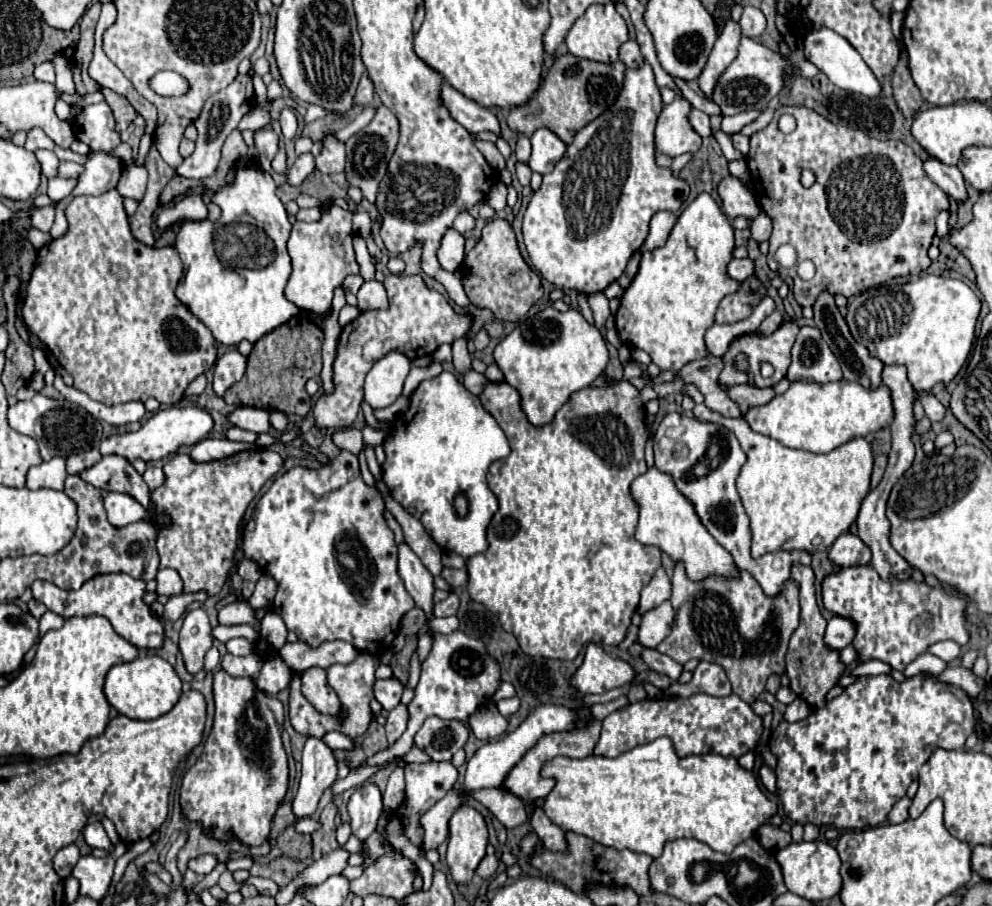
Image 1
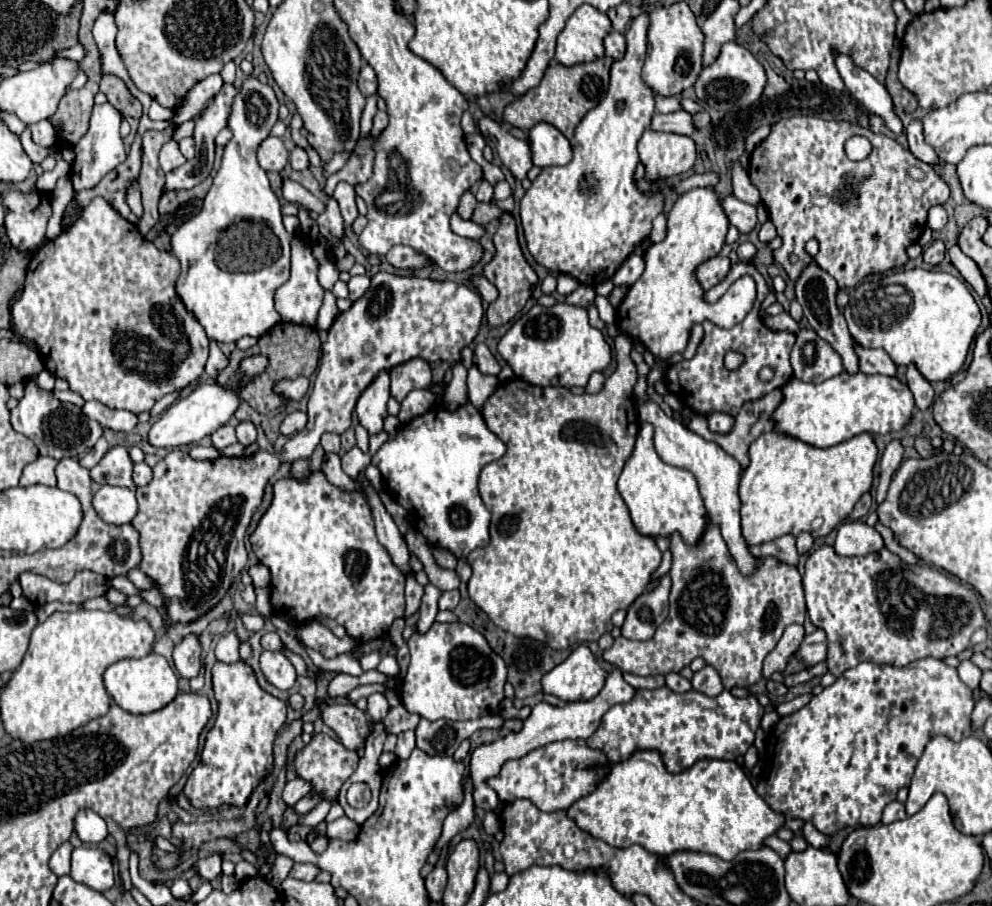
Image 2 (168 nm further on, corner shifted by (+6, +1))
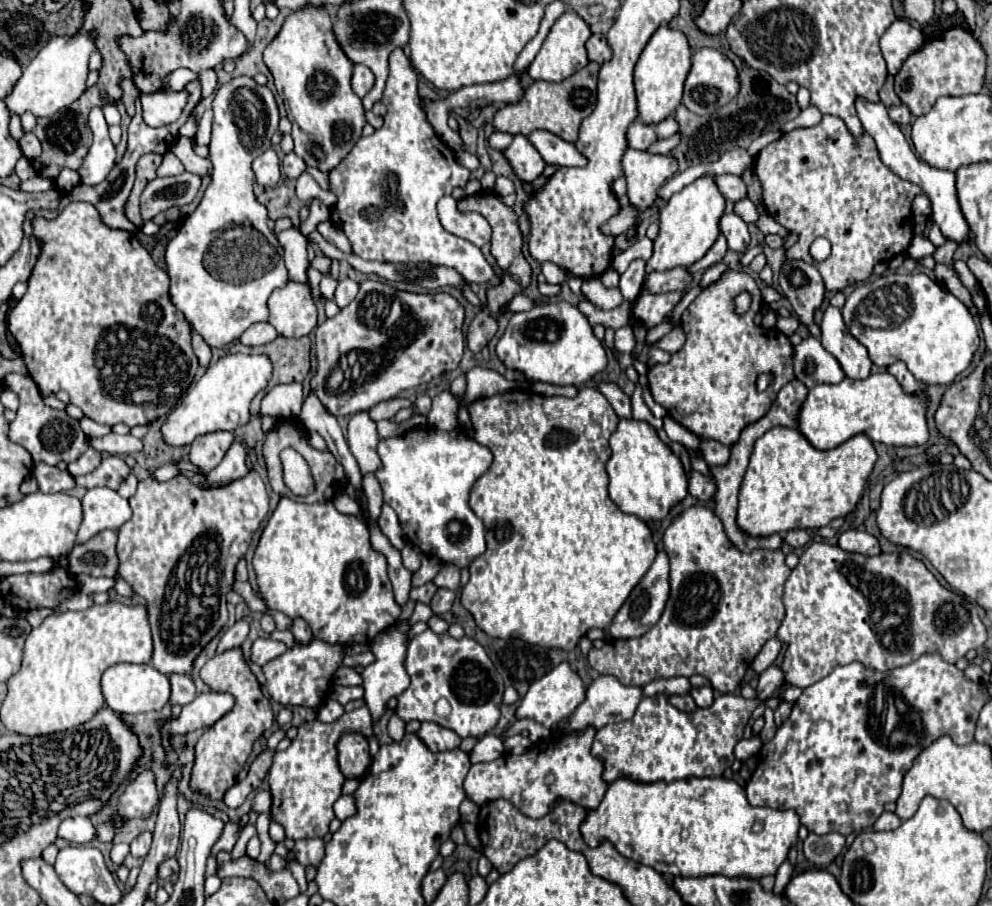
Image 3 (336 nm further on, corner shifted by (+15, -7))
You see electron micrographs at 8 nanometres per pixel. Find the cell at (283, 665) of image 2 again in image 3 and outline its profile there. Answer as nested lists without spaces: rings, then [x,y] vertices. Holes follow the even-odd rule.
[[[313,640],[307,646],[297,644],[293,650],[287,650],[283,656],[279,656],[263,666],[265,688],[267,688],[269,696],[283,706],[313,708],[327,698],[327,692],[331,686],[331,676],[337,670],[337,666],[341,664],[341,660],[343,660],[341,644],[325,644],[321,640]],[[319,686],[321,686],[321,694],[319,694]]]

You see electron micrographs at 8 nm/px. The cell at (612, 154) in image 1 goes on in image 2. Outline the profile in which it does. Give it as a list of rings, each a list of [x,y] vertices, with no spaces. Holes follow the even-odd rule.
[[[648,12],[630,20],[628,48],[624,58],[610,68],[608,94],[582,118],[570,140],[574,148],[572,162],[544,168],[520,202],[528,250],[536,262],[552,272],[570,274],[586,286],[610,280],[630,252],[650,236],[652,220],[662,212],[662,194],[646,196],[634,182],[636,144],[654,116],[654,94],[640,76],[648,26]]]

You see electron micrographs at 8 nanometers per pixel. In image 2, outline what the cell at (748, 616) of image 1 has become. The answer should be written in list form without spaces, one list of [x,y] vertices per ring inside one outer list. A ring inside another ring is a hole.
[[[710,520],[694,546],[686,544],[678,532],[672,534],[670,550],[672,592],[668,618],[656,628],[650,640],[616,638],[612,648],[604,650],[602,658],[622,672],[636,676],[666,676],[680,672],[700,656],[716,668],[726,690],[734,686],[750,688],[762,678],[762,662],[778,644],[784,628],[794,622],[804,624],[806,604],[798,568],[768,556],[762,558],[762,564],[750,576],[740,574],[720,536],[718,524]]]

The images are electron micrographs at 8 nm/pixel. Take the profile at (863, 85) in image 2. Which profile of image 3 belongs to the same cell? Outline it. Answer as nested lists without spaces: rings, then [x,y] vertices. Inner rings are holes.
[[[857,96],[855,100],[855,108],[857,108],[857,116],[865,128],[867,134],[871,134],[877,142],[877,150],[881,154],[881,160],[885,166],[889,166],[895,174],[899,174],[901,178],[921,186],[921,190],[929,196],[931,206],[933,206],[933,222],[941,228],[943,236],[947,240],[955,240],[955,242],[965,242],[967,240],[967,232],[969,232],[969,224],[965,222],[959,202],[957,202],[957,192],[955,192],[955,174],[949,170],[939,170],[939,168],[931,168],[927,162],[921,162],[909,148],[909,142],[905,140],[905,136],[901,134],[899,126],[889,118],[888,108],[885,108],[881,102],[869,102],[863,96]]]

